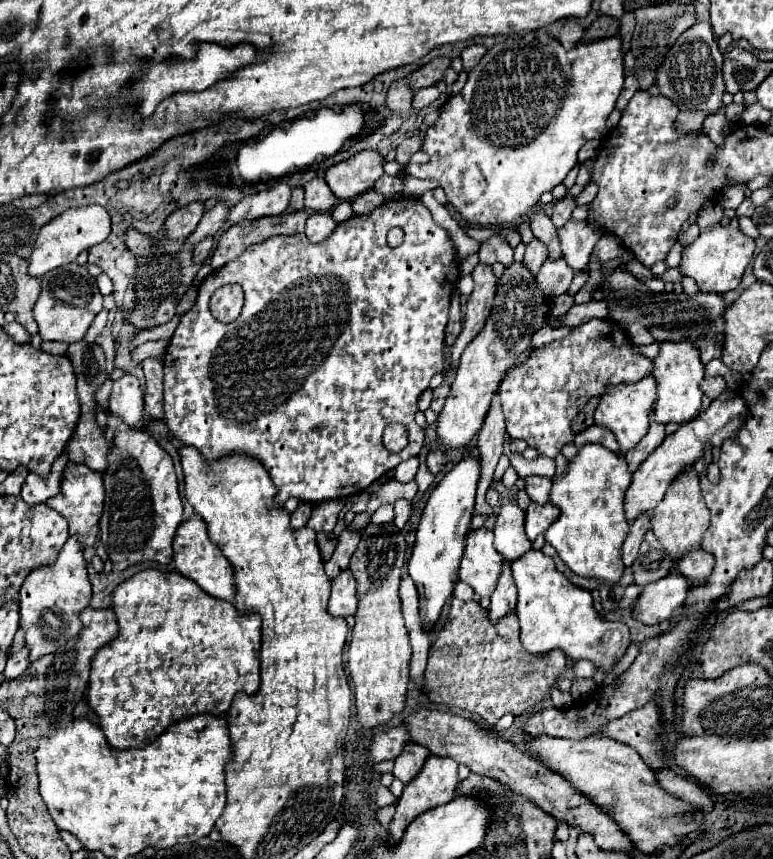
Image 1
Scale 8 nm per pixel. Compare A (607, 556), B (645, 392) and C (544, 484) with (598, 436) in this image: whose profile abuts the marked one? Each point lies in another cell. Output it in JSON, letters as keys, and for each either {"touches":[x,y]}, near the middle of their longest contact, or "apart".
{"A":{"touches":[600,445]},"B":{"touches":[612,433]},"C":"apart"}

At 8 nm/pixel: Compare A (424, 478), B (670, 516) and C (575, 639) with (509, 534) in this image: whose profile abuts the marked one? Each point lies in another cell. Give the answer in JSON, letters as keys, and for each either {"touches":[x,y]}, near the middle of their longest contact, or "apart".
{"A":"apart","B":"apart","C":{"touches":[521,555]}}

